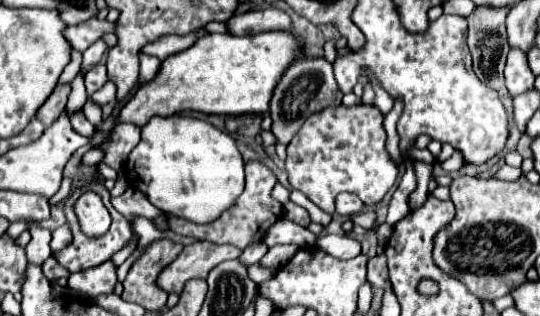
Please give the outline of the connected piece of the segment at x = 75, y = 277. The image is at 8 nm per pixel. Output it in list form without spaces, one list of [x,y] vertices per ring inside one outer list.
[[[106,260],[94,268],[70,274],[68,286],[78,290],[80,294],[86,294],[88,300],[94,300],[94,296],[98,296],[98,294],[112,292],[116,280],[118,280],[116,266],[112,264],[112,260]]]

